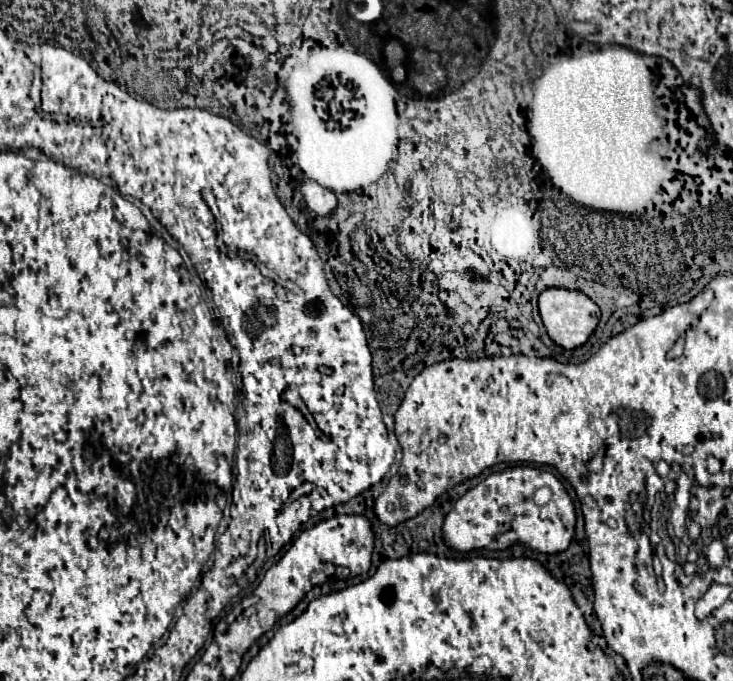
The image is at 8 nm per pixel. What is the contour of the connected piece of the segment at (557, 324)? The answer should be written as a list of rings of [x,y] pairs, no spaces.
[[[547,287],[541,295],[539,295],[539,313],[543,319],[543,325],[549,333],[549,337],[565,347],[565,349],[575,349],[579,345],[583,345],[589,335],[595,331],[601,311],[599,305],[595,301],[591,301],[585,293],[581,291],[573,291],[573,289],[563,289],[563,287]]]

